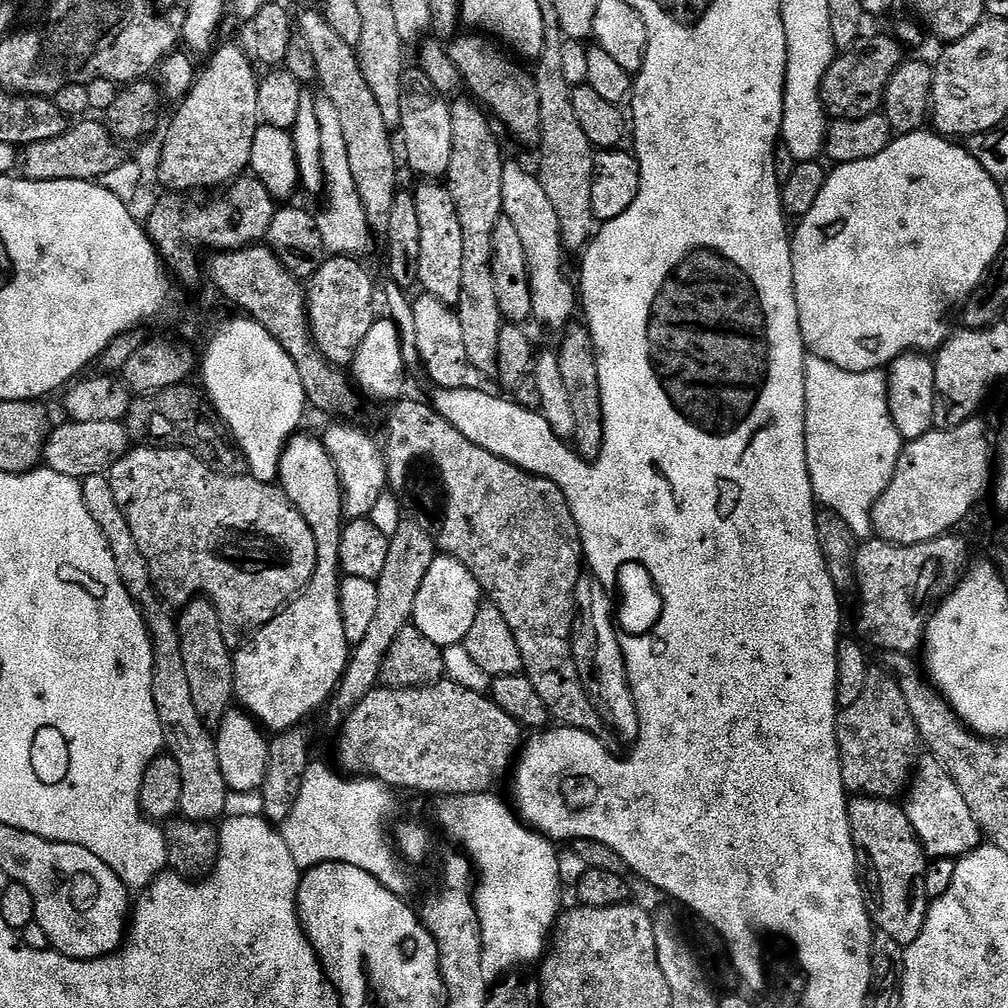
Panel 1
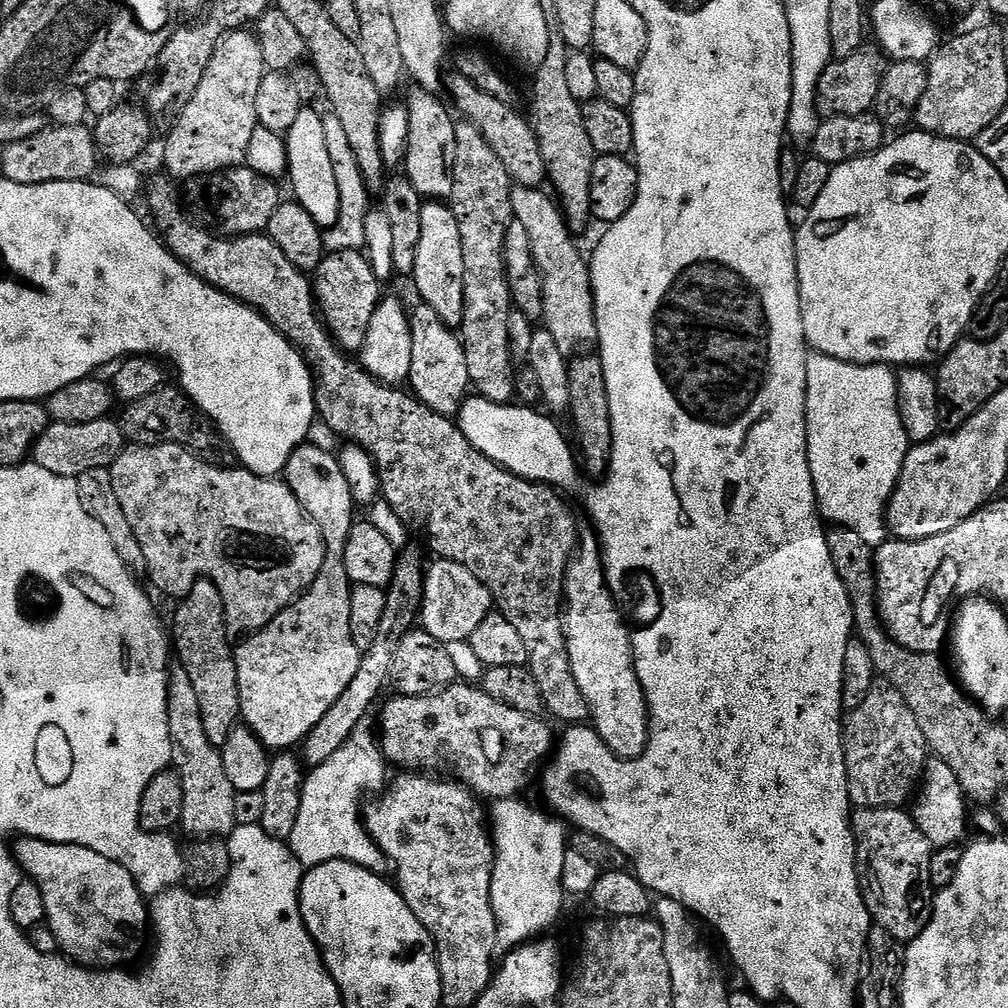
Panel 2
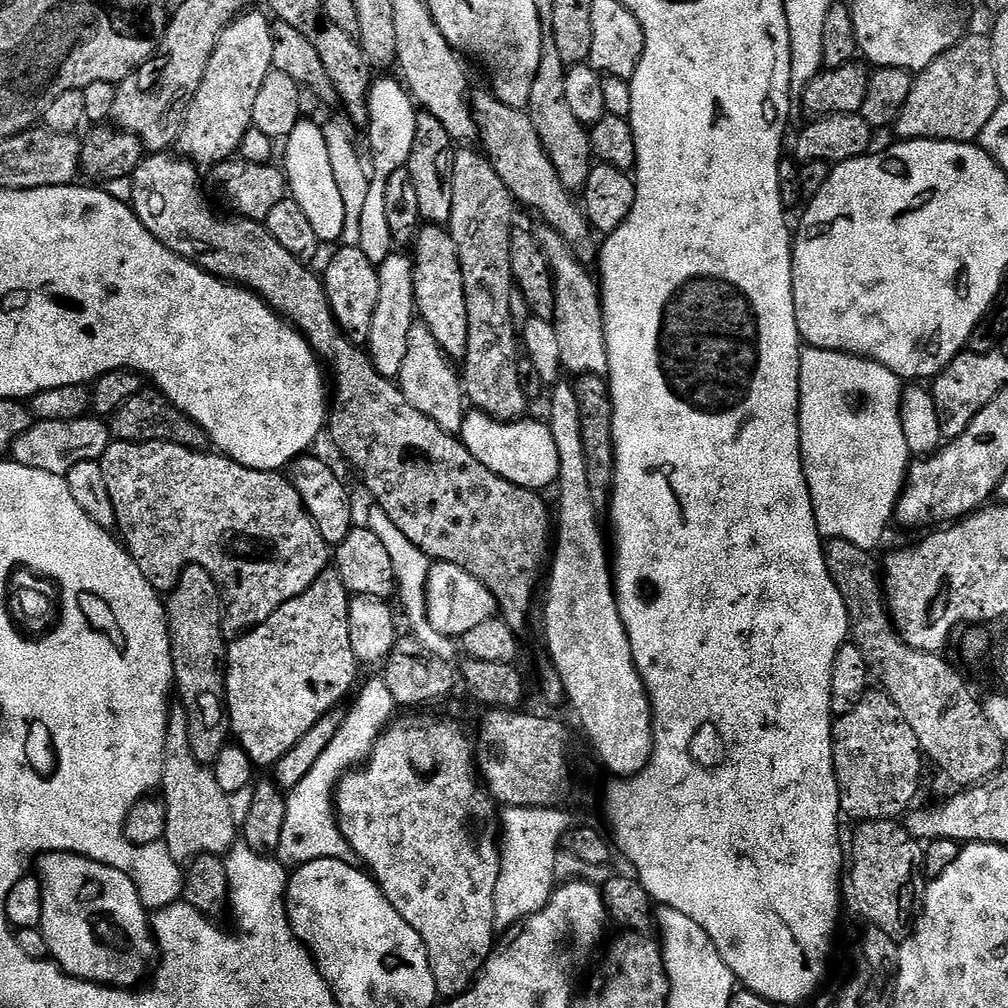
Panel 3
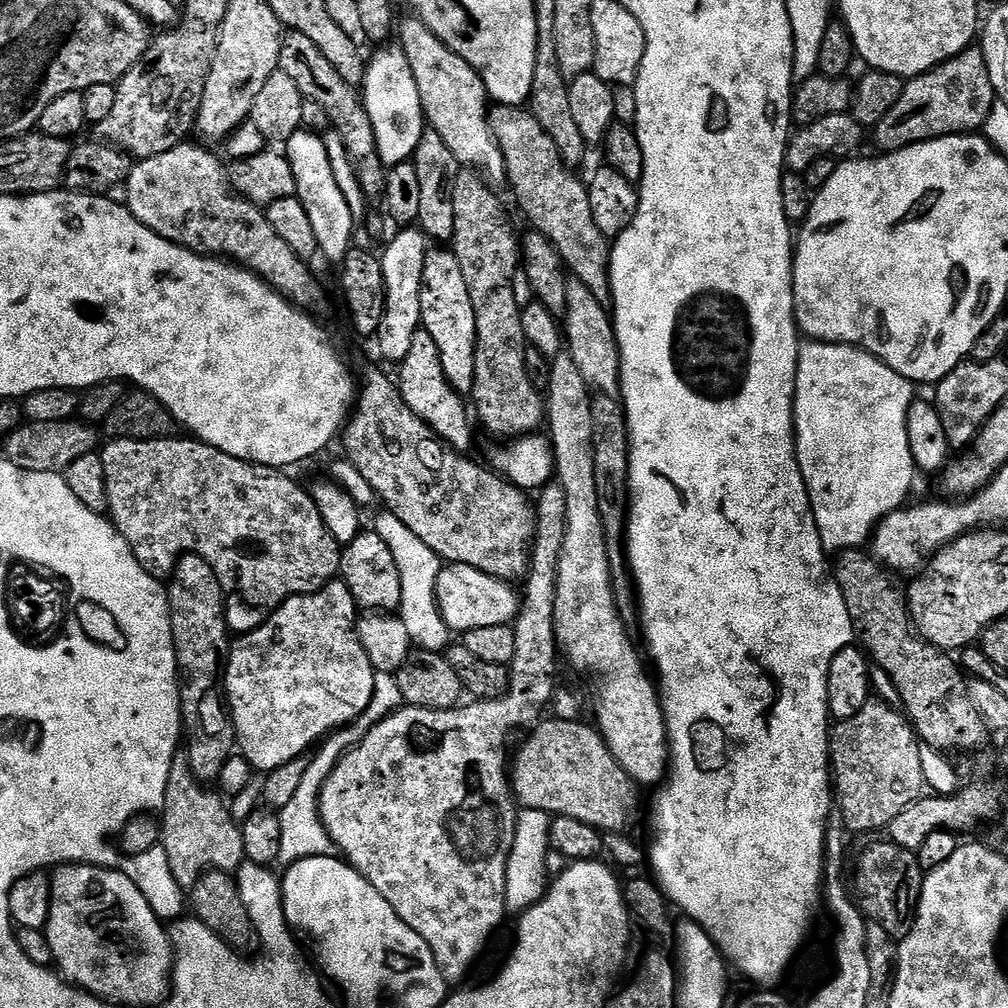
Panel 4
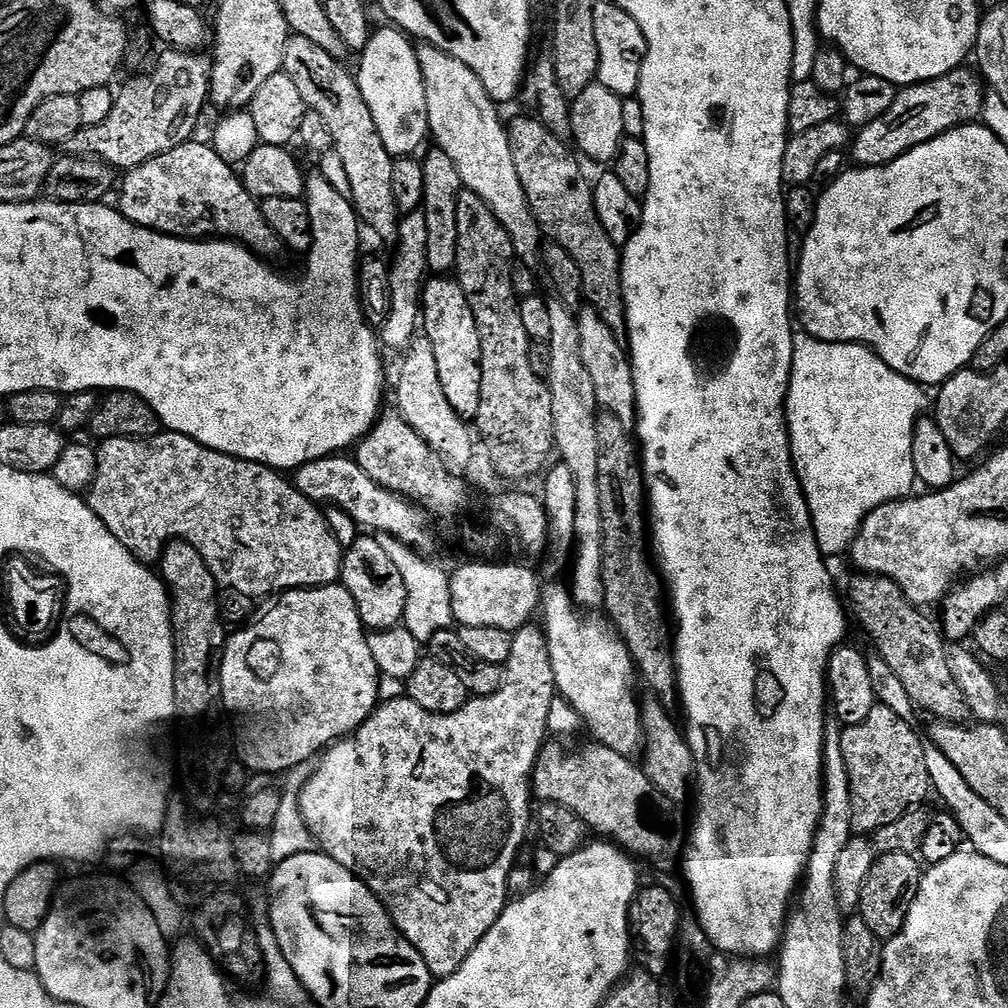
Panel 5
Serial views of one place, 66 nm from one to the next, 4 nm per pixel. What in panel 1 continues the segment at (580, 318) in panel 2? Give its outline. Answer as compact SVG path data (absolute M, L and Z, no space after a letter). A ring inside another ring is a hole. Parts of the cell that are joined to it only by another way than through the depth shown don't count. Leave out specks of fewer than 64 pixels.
M505 163L501 192L504 216L514 222L514 230L518 230L518 238L522 238L522 250L526 250L532 320L548 328L563 330L573 323L575 316L572 315L578 312L578 288L573 277L571 280L564 269L566 249L560 240L558 214L554 214L554 206L546 190L542 190L539 175L532 173L531 176L520 164Z

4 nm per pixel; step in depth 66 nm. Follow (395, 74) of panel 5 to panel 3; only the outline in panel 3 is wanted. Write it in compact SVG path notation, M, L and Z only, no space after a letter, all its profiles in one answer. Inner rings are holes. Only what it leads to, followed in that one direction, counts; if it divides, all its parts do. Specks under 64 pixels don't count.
M377 77L368 92L368 142L370 144L370 179L359 223L359 247L366 258L380 265L391 255L394 245L386 215L386 181L395 171L407 167L413 150L418 108L399 79Z

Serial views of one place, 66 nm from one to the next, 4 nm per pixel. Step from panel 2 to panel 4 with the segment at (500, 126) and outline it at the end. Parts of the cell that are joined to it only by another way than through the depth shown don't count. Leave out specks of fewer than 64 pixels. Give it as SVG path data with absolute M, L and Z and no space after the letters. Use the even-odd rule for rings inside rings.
M497 104L489 111L488 125L492 131L492 136L496 140L498 150L502 152L502 158L506 164L506 174L508 175L507 187L512 187L512 192L516 195L516 200L520 203L520 208L524 211L524 216L529 220L531 227L540 232L546 238L552 240L552 245L558 250L564 267L598 302L605 306L612 303L612 287L610 286L610 274L608 273L608 258L610 255L609 237L603 236L598 230L598 225L594 223L594 214L590 211L590 198L585 181L575 180L571 176L569 165L564 163L558 154L558 148L554 146L554 140L534 118L534 114L527 107L515 108Z

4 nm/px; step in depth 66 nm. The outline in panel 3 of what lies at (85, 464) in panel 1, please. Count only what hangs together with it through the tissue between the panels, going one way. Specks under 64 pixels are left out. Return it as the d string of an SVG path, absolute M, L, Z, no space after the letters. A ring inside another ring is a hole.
M81 418L79 420L63 420L62 422L46 422L36 420L22 434L12 447L10 456L22 466L30 466L38 470L46 470L46 474L66 477L68 471L80 462L99 461L113 442L109 425L100 418Z

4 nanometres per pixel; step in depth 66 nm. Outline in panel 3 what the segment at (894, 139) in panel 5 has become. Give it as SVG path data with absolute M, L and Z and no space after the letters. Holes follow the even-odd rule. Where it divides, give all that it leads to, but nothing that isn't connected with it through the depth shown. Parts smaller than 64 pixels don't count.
M965 35L913 79L910 98L900 107L894 129L900 140L952 140L956 144L979 141L986 122L1002 103L994 74L992 41L987 35Z

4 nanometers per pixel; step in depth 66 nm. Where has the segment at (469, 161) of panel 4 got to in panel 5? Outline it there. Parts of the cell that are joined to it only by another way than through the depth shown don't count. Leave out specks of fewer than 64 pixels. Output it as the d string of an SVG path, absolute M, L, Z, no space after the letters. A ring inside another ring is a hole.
M421 43L416 48L416 54L421 66L422 82L425 86L428 131L431 139L436 139L435 147L442 149L446 158L450 158L450 162L454 164L454 170L458 172L461 185L467 191L476 194L490 208L494 218L510 236L513 249L539 249L542 244L540 224L528 208L526 190L522 190L522 182L518 182L518 172L514 170L514 158L510 154L506 124L505 121L500 121L499 110L501 109L498 104L490 98L490 94L479 81L478 75L470 70L470 66L463 65L450 54L426 43Z

